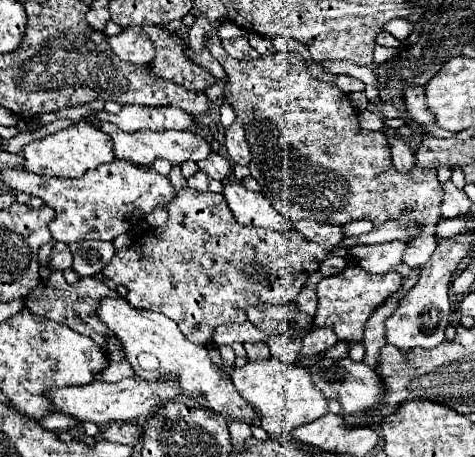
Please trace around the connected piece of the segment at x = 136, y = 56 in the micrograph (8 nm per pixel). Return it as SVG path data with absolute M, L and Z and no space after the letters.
M129 26L121 34L107 38L113 52L131 64L145 66L155 58L155 46L141 26Z

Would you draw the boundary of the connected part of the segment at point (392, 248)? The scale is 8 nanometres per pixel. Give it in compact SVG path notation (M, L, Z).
M387 242L387 244L355 244L349 246L347 256L361 268L371 274L385 274L395 270L401 264L401 256L405 252L405 242Z

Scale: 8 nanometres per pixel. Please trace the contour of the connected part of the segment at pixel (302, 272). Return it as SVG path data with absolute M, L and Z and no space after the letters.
M185 186L175 196L175 200L169 204L169 220L167 220L167 224L161 226L161 228L153 228L153 230L145 232L143 236L145 236L143 244L137 242L137 244L131 244L129 248L121 248L121 250L115 252L115 256L111 258L109 266L105 266L105 270L103 270L105 278L111 278L115 284L123 284L129 290L125 300L131 302L133 308L137 308L137 310L153 310L153 312L159 312L159 314L175 320L179 330L185 334L185 338L191 340L193 344L199 344L199 346L207 346L209 344L209 338L211 338L211 334L213 334L213 330L217 326L229 324L229 322L243 324L247 320L245 308L251 306L251 304L285 304L285 302L291 302L297 296L297 290L301 290L303 282L307 282L307 276L311 276L319 269L321 260L327 254L327 250L323 246L317 246L315 242L309 242L309 240L301 238L301 234L297 234L297 232L287 232L287 230L285 232L277 232L277 230L241 226L241 224L235 222L233 214L229 214L229 206L225 206L223 194L197 194L195 190L189 190L189 186Z

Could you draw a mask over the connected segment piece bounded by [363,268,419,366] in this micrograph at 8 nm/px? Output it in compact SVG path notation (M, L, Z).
M413 268L411 270L411 274L407 276L407 278L403 278L403 284L401 284L401 288L397 290L397 294L393 294L393 296L389 296L373 314L371 314L371 318L369 318L369 322L367 322L367 326L365 326L365 364L367 366L375 366L377 364L377 358L379 358L379 348L381 346L385 346L387 344L387 340L385 340L385 318L389 318L393 312L395 312L395 308L399 306L399 302L405 298L405 294L413 288L413 284L417 282L417 278L419 278L419 270L417 268Z

